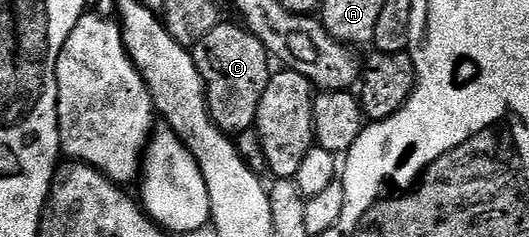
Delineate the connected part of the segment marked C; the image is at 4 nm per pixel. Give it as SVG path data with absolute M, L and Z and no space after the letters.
M217 24L195 43L192 58L196 61L208 95L208 111L216 126L229 136L239 136L253 129L258 104L270 77L270 55L266 47L243 25Z

